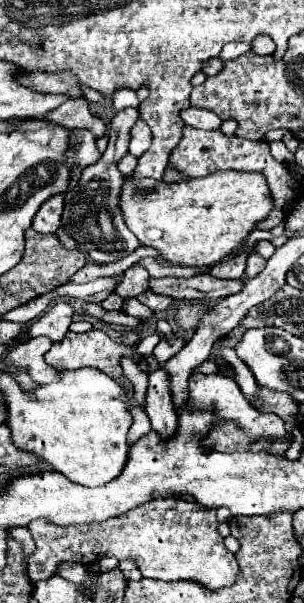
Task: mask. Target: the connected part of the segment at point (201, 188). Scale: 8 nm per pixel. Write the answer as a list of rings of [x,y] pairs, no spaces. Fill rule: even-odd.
[[[219,172],[179,184],[125,178],[121,192],[125,224],[143,246],[159,250],[171,264],[211,266],[241,250],[255,226],[273,210],[265,176],[259,172]]]

